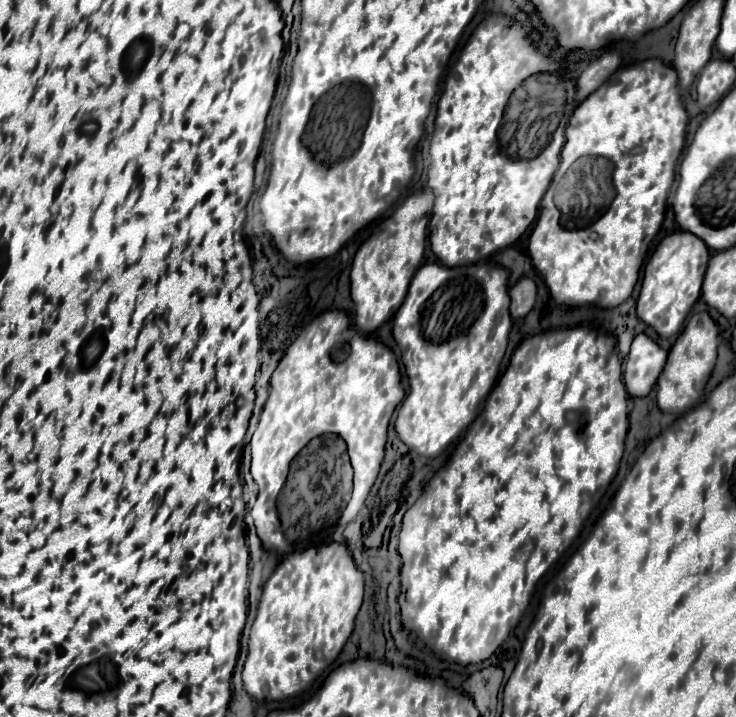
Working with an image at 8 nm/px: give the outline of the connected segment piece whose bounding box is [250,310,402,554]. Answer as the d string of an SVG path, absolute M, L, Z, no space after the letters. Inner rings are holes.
M340 310L322 312L288 346L272 374L270 396L250 440L252 478L258 484L258 500L252 508L252 518L266 550L278 550L282 554L294 550L282 532L276 496L286 482L288 466L294 456L320 434L334 432L346 442L354 470L354 488L340 522L346 524L356 518L378 476L384 458L388 422L394 408L402 402L400 388L400 368L394 352L374 338L360 336L350 318ZM340 344L348 344L348 356L342 362L336 362L332 350Z

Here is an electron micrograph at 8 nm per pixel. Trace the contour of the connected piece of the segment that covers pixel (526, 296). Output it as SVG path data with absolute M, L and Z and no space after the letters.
M520 278L510 288L510 312L512 318L524 318L536 302L536 284L530 278Z

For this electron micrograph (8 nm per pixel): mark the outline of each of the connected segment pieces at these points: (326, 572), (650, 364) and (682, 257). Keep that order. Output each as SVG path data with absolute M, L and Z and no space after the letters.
M328 542L318 548L288 556L266 580L256 620L250 630L250 654L242 670L246 692L256 700L284 700L306 690L320 672L330 666L346 644L354 628L354 618L364 596L362 572L356 568L348 548L340 542Z
M638 334L624 360L624 384L630 396L646 396L664 368L668 352L646 334Z
M674 232L662 238L644 268L644 280L636 304L638 318L652 326L664 338L678 334L686 320L686 314L700 296L700 286L708 260L710 250L700 238L692 236L690 232Z

